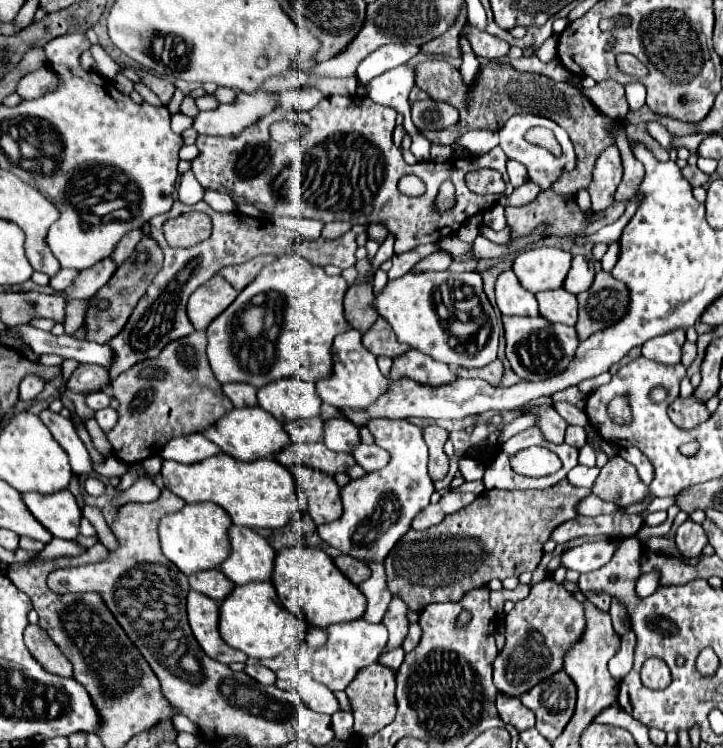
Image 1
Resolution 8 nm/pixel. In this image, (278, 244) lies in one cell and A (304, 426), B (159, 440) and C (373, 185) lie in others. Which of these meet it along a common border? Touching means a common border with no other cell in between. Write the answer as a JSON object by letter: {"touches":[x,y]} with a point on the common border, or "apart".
{"A":"apart","B":{"touches":[155,357]},"C":{"touches":[359,224]}}

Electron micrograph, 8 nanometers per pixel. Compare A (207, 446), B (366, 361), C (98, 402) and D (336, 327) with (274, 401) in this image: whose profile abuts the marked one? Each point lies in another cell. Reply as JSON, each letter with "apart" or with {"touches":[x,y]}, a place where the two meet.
{"A":"apart","B":{"touches":[317,393]},"C":"apart","D":{"touches":[287,377]}}

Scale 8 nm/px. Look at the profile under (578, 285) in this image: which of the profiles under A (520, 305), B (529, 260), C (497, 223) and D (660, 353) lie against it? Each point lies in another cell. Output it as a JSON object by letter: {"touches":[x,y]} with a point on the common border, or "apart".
{"A":"apart","B":{"touches":[568,271]},"C":"apart","D":"apart"}

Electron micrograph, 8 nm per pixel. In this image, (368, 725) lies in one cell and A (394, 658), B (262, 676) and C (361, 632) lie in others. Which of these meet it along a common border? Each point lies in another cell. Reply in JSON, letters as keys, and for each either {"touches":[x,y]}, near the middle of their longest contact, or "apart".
{"A":{"touches":[387,667]},"B":"apart","C":{"touches":[358,671]}}

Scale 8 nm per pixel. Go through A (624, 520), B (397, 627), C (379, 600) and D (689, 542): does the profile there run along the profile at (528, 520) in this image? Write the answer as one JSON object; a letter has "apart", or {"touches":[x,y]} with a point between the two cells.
{"A":{"touches":[562,523]},"B":{"touches":[402,601]},"C":{"touches":[386,580]},"D":"apart"}

